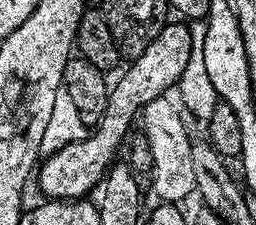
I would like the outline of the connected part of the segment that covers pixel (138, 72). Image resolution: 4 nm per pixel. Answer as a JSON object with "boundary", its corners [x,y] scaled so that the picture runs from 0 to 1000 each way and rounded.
{"boundary":[[[652,98],[637,133],[605,151],[590,204],[574,204],[559,240],[516,253],[508,284],[520,289],[461,347],[457,373],[449,356],[426,400],[426,480],[387,564],[367,582],[383,587],[367,604],[359,591],[344,618],[246,649],[246,667],[172,698],[152,747],[152,782],[160,764],[160,836],[180,853],[172,862],[180,876],[215,889],[313,889],[344,876],[445,724],[441,689],[453,684],[457,653],[473,640],[473,658],[480,627],[508,600],[539,502],[605,436],[648,422],[707,351],[746,249],[754,147],[734,102],[691,102],[707,107]]]}

